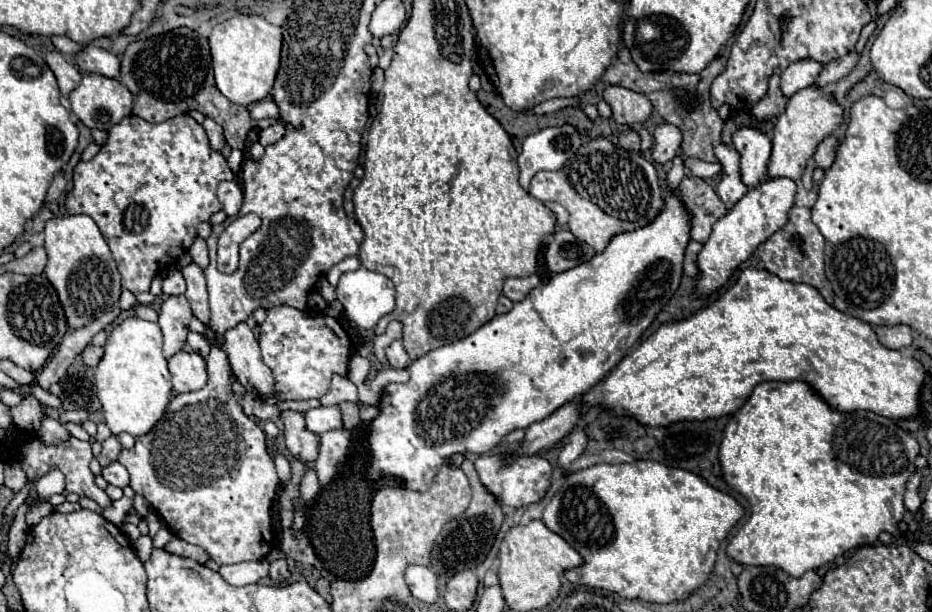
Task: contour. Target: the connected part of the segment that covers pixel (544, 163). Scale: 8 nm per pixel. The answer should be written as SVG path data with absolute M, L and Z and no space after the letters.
M572 124L544 128L530 134L518 156L520 186L528 190L530 178L542 170L560 170L568 158L572 158L580 148L580 136Z

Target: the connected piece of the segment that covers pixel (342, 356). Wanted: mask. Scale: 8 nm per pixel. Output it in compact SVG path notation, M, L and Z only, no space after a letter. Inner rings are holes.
M272 306L260 324L258 336L262 360L272 370L282 400L320 398L330 388L332 376L348 374L350 338L342 326L328 314L310 314L292 306Z

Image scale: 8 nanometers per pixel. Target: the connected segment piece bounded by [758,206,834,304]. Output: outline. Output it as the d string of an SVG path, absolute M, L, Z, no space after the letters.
M796 206L788 214L788 224L784 228L780 228L778 232L774 232L764 244L758 246L758 256L764 262L768 272L772 272L778 278L788 280L788 282L810 284L824 296L824 300L828 304L832 304L834 292L824 274L824 262L822 262L824 254L822 252L824 252L824 238L820 234L820 230L814 226L814 222L810 220L810 210L796 208Z

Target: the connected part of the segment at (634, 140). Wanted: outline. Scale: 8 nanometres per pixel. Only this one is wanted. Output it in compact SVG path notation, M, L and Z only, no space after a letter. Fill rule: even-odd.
M624 130L618 136L618 144L624 150L640 150L640 136L634 130Z

